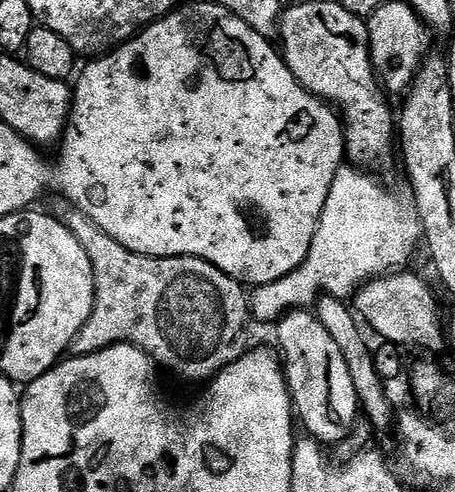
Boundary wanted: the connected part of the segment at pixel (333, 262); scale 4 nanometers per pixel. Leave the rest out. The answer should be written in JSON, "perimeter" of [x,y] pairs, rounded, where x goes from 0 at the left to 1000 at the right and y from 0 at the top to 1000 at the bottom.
{"perimeter":[[[769,333],[745,339],[675,526],[635,561],[549,591],[547,630],[558,652],[604,659],[633,630],[690,624],[705,604],[701,581],[712,600],[769,608],[804,573],[897,539],[912,506],[923,506],[930,455],[897,404],[875,402],[833,370],[831,360]]]}

